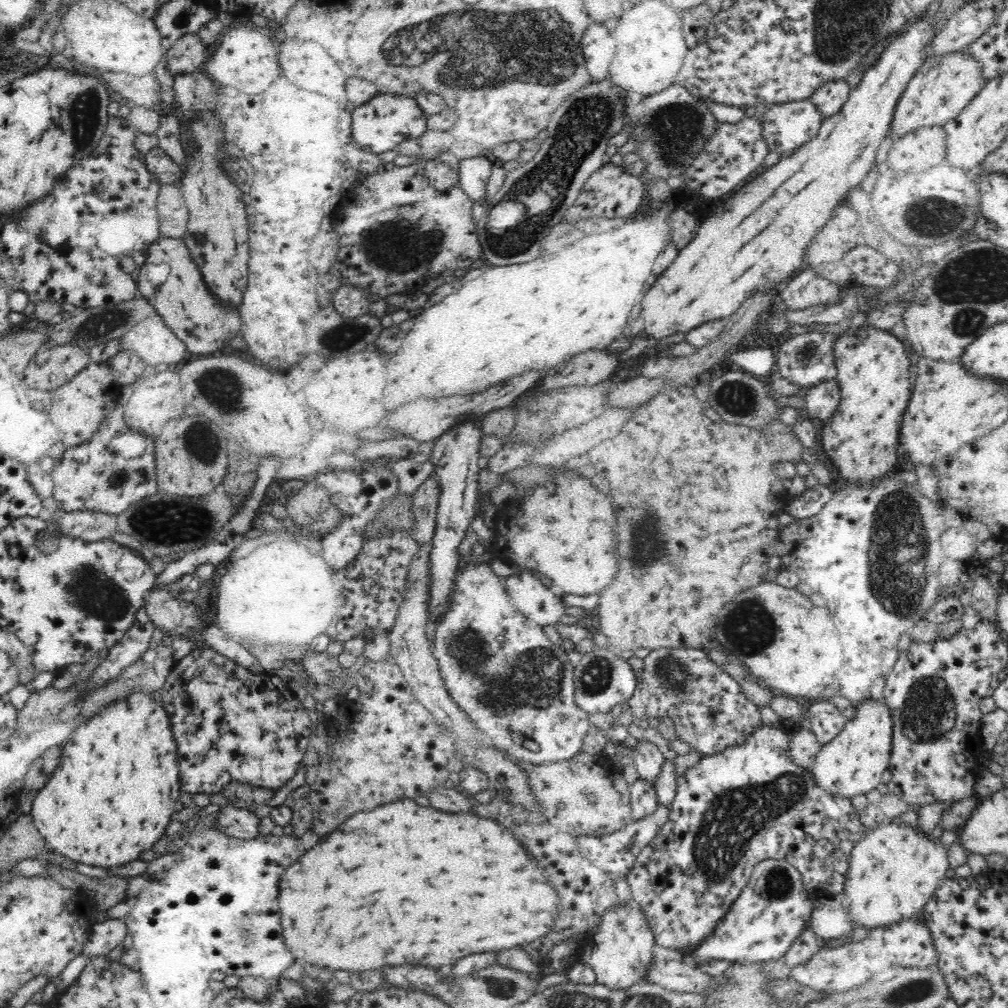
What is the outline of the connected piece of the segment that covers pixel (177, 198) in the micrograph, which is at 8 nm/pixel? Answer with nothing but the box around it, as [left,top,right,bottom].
[157,183,190,239]

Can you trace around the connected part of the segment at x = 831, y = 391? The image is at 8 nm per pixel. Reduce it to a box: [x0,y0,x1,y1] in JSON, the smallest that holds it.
[793,377,841,423]

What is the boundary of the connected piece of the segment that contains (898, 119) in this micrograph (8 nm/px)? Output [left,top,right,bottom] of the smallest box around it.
[888,47,987,142]

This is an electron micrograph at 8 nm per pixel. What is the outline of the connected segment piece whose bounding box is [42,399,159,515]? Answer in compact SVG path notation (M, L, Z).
M122 399L116 400L100 423L100 430L88 442L68 449L59 448L48 459L42 473L53 486L52 495L59 510L88 510L120 515L133 502L159 491L154 468L154 438L150 434L128 428L124 412Z

